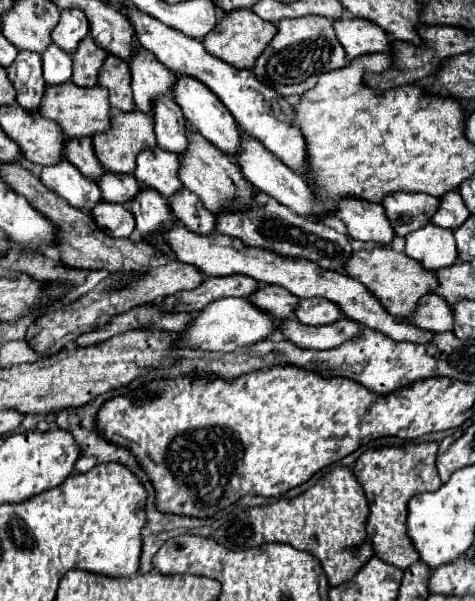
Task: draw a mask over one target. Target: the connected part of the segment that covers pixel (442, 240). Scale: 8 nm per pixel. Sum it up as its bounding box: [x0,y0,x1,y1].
[406,223,458,271]

